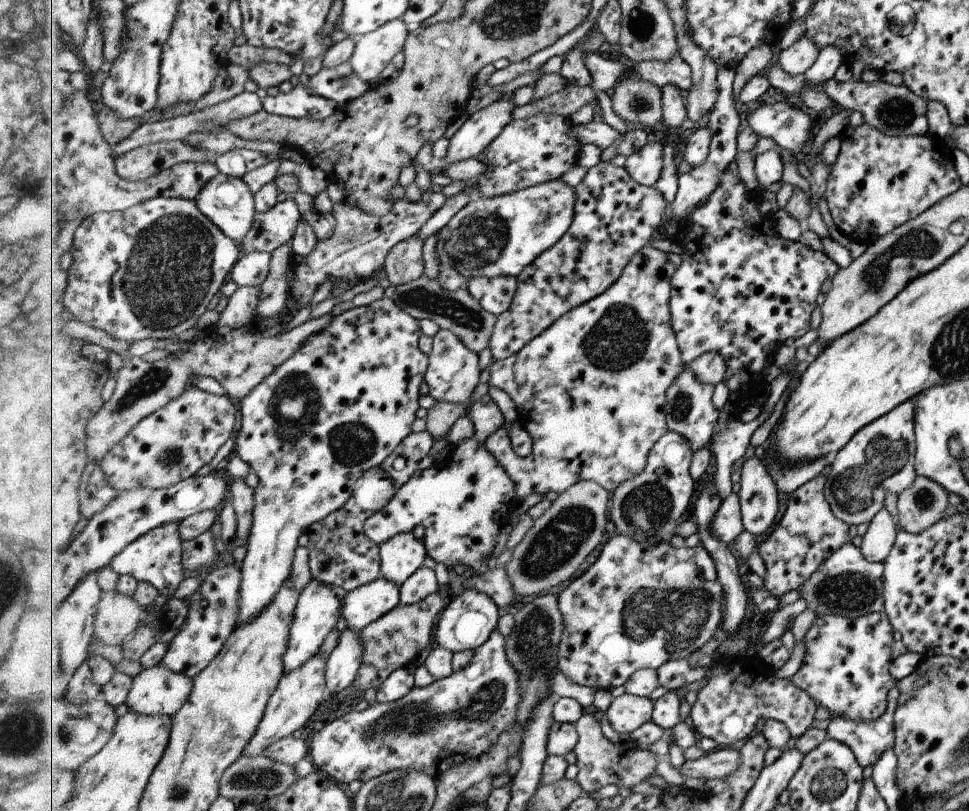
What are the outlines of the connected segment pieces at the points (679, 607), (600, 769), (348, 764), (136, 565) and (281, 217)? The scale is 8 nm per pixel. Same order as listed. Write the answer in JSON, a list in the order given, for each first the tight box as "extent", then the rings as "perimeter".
[{"extent":[558,535,724,691],"perimeter":[[[615,535],[603,546],[598,559],[580,576],[572,580],[558,597],[560,612],[565,621],[565,630],[559,642],[559,668],[577,684],[610,691],[619,688],[633,678],[635,672],[643,669],[658,669],[666,662],[673,660],[689,660],[697,650],[701,650],[709,640],[721,635],[724,624],[724,585],[721,584],[717,572],[716,561],[705,546],[680,547],[671,546],[670,542],[659,542],[657,546],[649,546],[648,541],[633,540],[629,536]]]},{"extent":[575,714,661,792],"perimeter":[[[582,714],[576,724],[579,732],[579,744],[575,747],[576,764],[580,771],[577,775],[578,783],[585,788],[586,792],[597,792],[603,786],[615,784],[618,788],[633,788],[641,782],[645,782],[649,776],[657,774],[657,764],[661,761],[658,756],[649,750],[641,750],[635,740],[624,743],[611,742],[597,720],[597,716],[592,714]]]},{"extent":[309,628,521,786],"perimeter":[[[499,628],[493,632],[485,644],[481,645],[475,651],[476,655],[473,656],[472,663],[469,664],[467,668],[459,672],[455,671],[451,676],[447,676],[447,678],[435,680],[433,684],[429,684],[429,686],[423,688],[421,688],[421,686],[415,686],[407,696],[403,696],[403,698],[399,698],[399,700],[395,700],[395,702],[375,702],[364,711],[350,710],[343,716],[337,717],[315,728],[312,733],[309,755],[313,760],[315,769],[328,772],[329,776],[333,776],[338,783],[345,786],[353,782],[353,780],[361,780],[363,783],[369,782],[369,780],[379,778],[379,776],[393,771],[413,772],[413,770],[415,770],[415,772],[430,774],[439,780],[442,776],[445,776],[445,772],[449,772],[451,768],[457,768],[461,762],[465,762],[466,758],[479,758],[479,756],[483,756],[485,752],[495,744],[495,740],[497,740],[503,732],[515,730],[515,726],[517,726],[517,714],[521,712],[521,680],[519,680],[517,670],[515,670],[513,664],[509,662],[507,656],[507,638],[505,634],[499,632]]]},{"extent":[110,522,185,596],"perimeter":[[[181,522],[161,524],[138,538],[113,558],[110,566],[119,575],[131,574],[140,582],[149,582],[159,590],[163,596],[171,596],[177,592],[181,582],[185,580],[183,553],[183,538],[181,538]]]},{"extent":[240,196,302,253],"perimeter":[[[294,196],[278,202],[267,212],[257,211],[253,228],[240,241],[243,253],[270,252],[291,243],[302,221],[300,206]]]}]

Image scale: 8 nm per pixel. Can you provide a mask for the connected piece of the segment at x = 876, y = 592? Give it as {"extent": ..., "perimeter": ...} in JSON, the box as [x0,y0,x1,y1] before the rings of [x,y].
{"extent":[798,543,883,619],"perimeter":[[[852,543],[843,544],[798,589],[801,592],[800,596],[807,602],[809,610],[813,610],[816,616],[833,614],[849,619],[859,619],[860,616],[883,610],[882,572],[883,562],[867,561],[860,549]]]}

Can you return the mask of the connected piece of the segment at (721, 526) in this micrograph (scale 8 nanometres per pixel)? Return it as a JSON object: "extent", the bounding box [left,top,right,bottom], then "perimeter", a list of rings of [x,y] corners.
{"extent":[711,492,746,542],"perimeter":[[[735,492],[727,500],[722,501],[722,505],[711,524],[711,532],[719,540],[735,542],[738,536],[745,532],[746,528],[742,519],[741,498]]]}

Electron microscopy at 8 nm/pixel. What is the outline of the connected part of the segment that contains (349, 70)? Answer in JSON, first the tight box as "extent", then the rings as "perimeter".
{"extent":[309,62,370,106],"perimeter":[[[349,62],[333,68],[322,68],[309,78],[309,86],[318,95],[334,100],[339,106],[346,106],[361,98],[370,88],[369,83],[357,76]]]}

